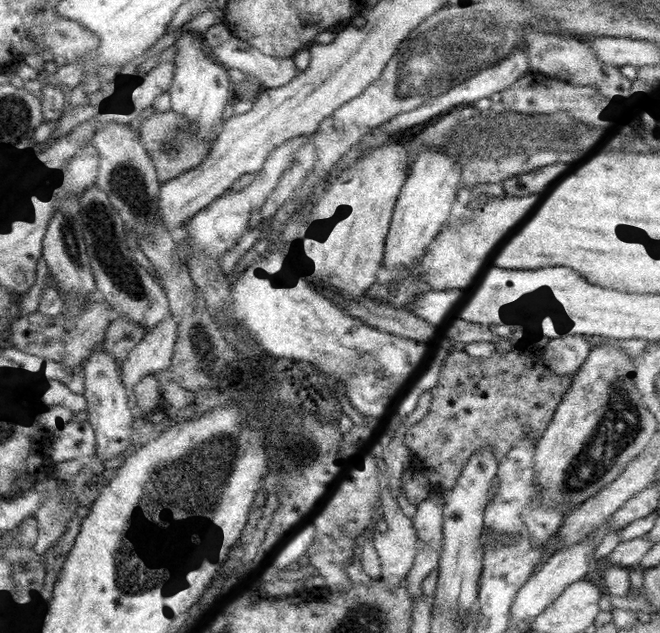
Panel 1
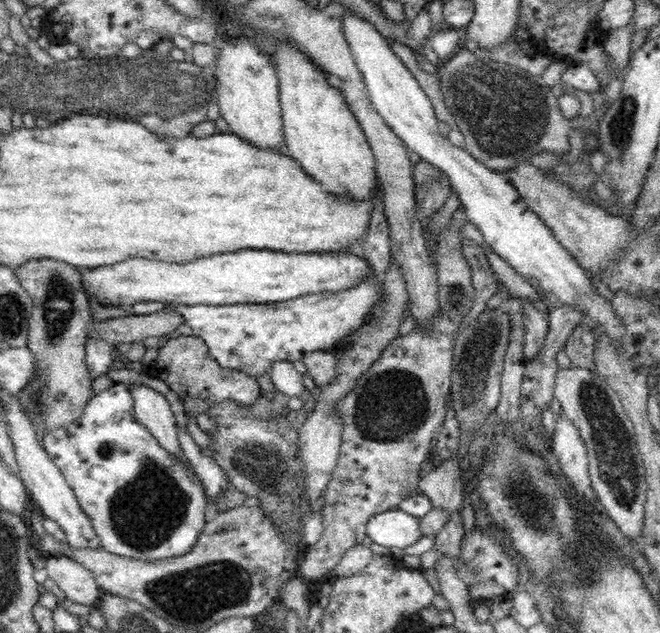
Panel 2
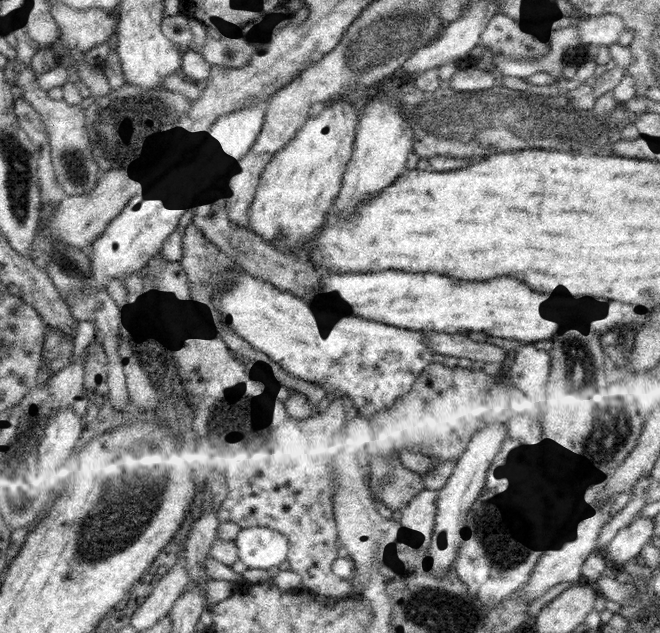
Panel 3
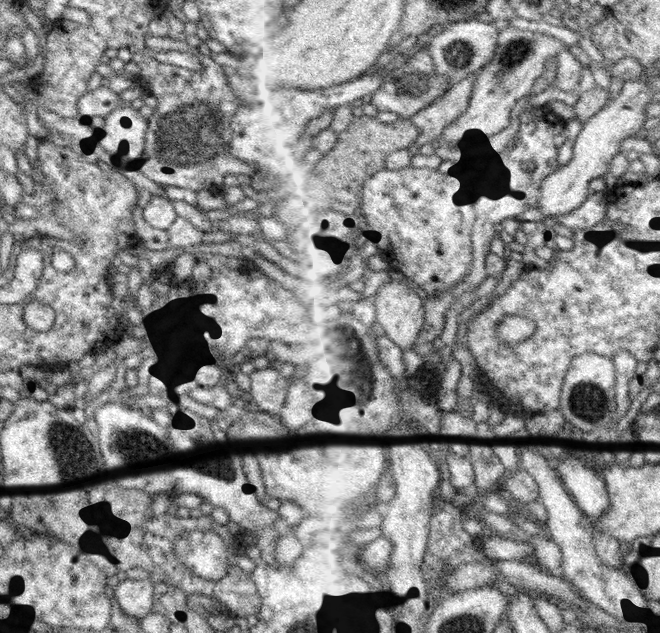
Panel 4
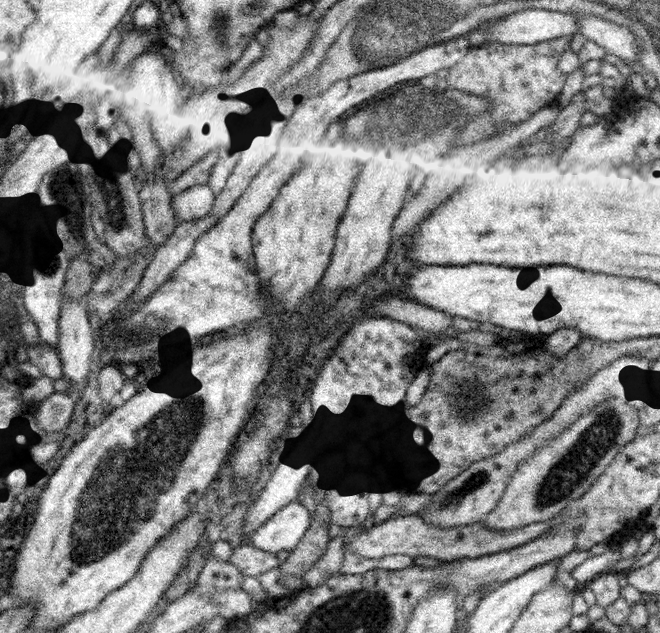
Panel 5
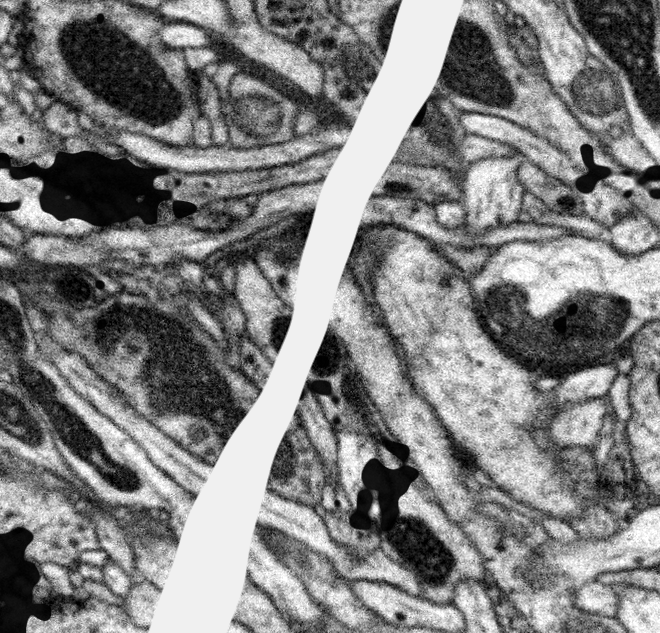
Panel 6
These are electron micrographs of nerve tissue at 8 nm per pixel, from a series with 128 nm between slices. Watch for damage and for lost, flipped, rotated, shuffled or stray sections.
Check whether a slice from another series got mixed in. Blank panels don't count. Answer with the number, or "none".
4

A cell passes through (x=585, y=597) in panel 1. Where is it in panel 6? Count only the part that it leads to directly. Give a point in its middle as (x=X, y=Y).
(x=148, y=606)

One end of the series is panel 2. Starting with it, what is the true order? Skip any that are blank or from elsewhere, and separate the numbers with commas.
2, 3, 1, 5, 6

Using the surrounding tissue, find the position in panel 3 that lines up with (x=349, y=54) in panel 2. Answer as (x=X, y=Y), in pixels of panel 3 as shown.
(x=290, y=79)

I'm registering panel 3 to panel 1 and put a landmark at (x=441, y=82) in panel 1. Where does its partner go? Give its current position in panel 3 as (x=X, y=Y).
(x=385, y=62)

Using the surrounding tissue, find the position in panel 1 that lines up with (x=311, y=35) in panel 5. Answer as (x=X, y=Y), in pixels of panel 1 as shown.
(x=361, y=57)

